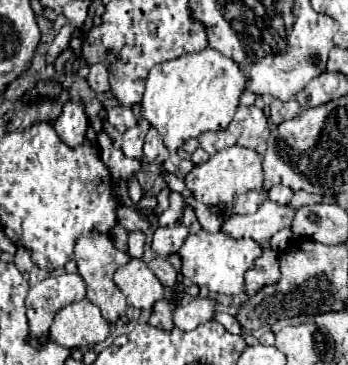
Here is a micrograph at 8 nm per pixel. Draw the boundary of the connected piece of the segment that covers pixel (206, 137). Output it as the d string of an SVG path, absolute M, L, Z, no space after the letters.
M239 106L231 124L219 132L203 132L199 136L199 146L207 154L215 154L227 146L239 144L263 156L269 132L269 122L263 110L255 106Z

